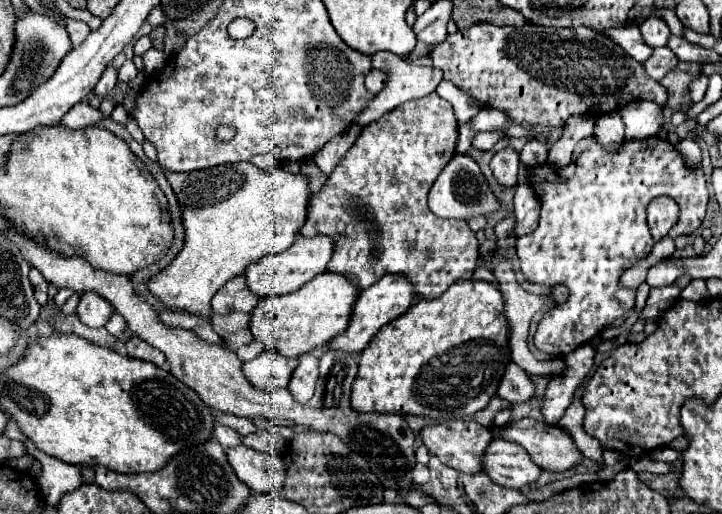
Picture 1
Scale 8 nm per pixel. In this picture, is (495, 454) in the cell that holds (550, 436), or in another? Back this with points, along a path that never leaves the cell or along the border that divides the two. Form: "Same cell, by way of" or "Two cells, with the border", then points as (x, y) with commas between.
Two cells, with the border (494, 437), (521, 445), (521, 448), (525, 449), (530, 459), (541, 470)

